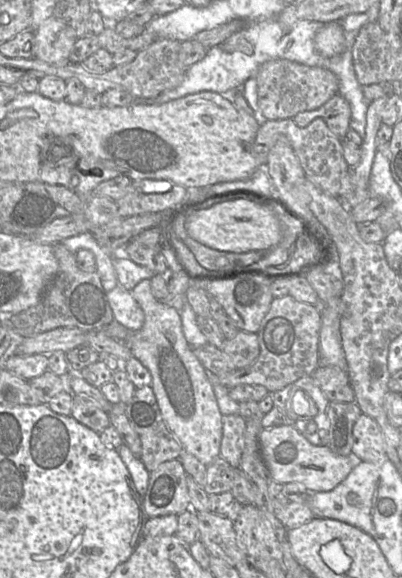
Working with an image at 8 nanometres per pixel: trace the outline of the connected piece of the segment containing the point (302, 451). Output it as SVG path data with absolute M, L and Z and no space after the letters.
M290 425L263 428L259 434L259 446L272 480L280 484L302 483L312 493L333 490L362 461L352 453L341 456L328 446L314 445Z

